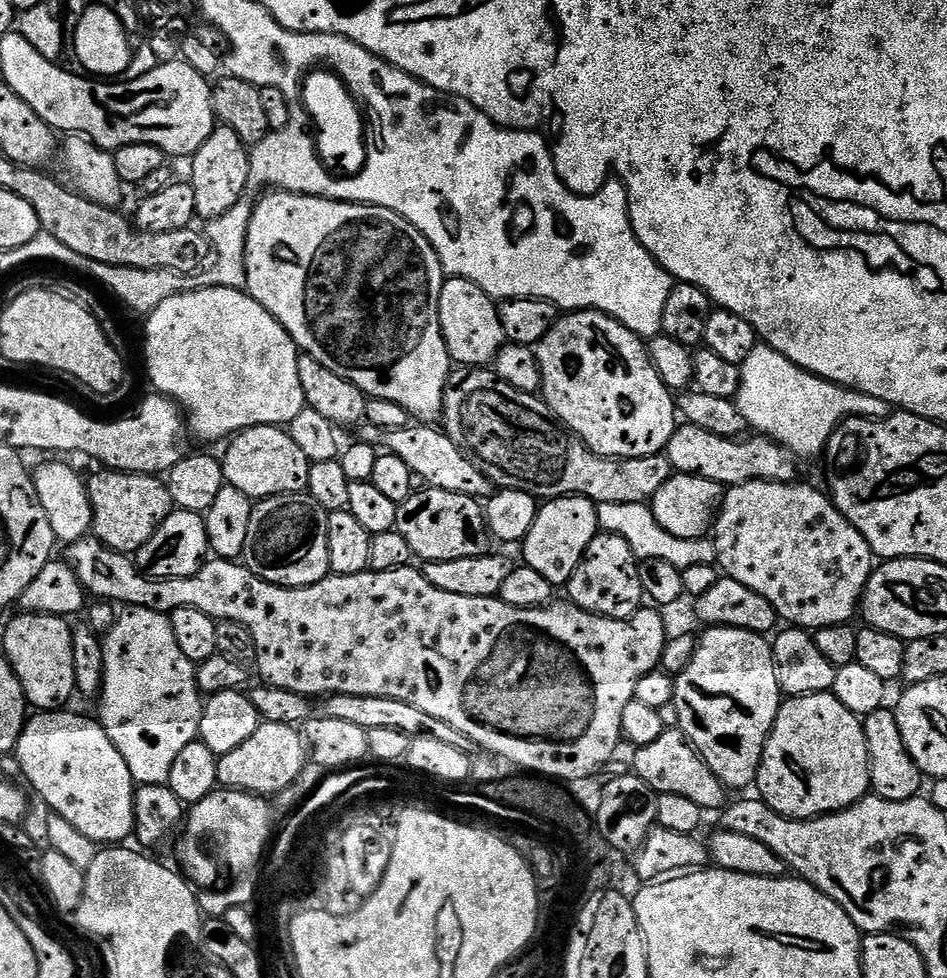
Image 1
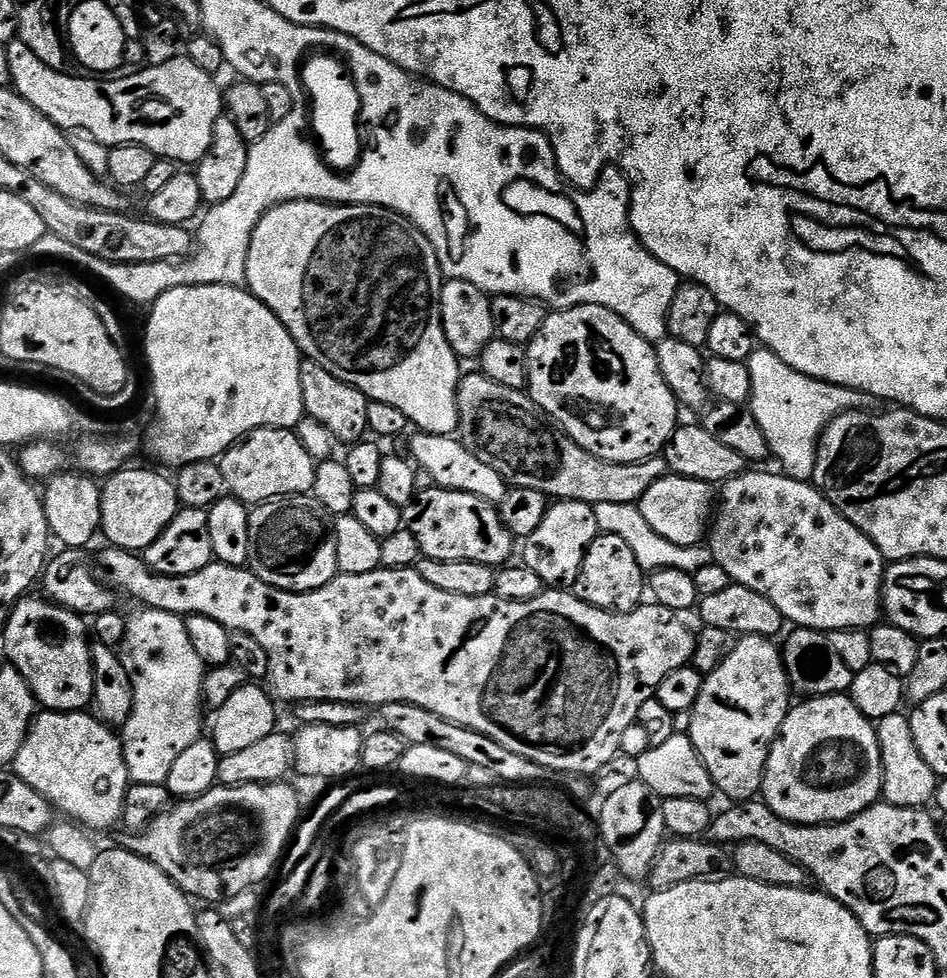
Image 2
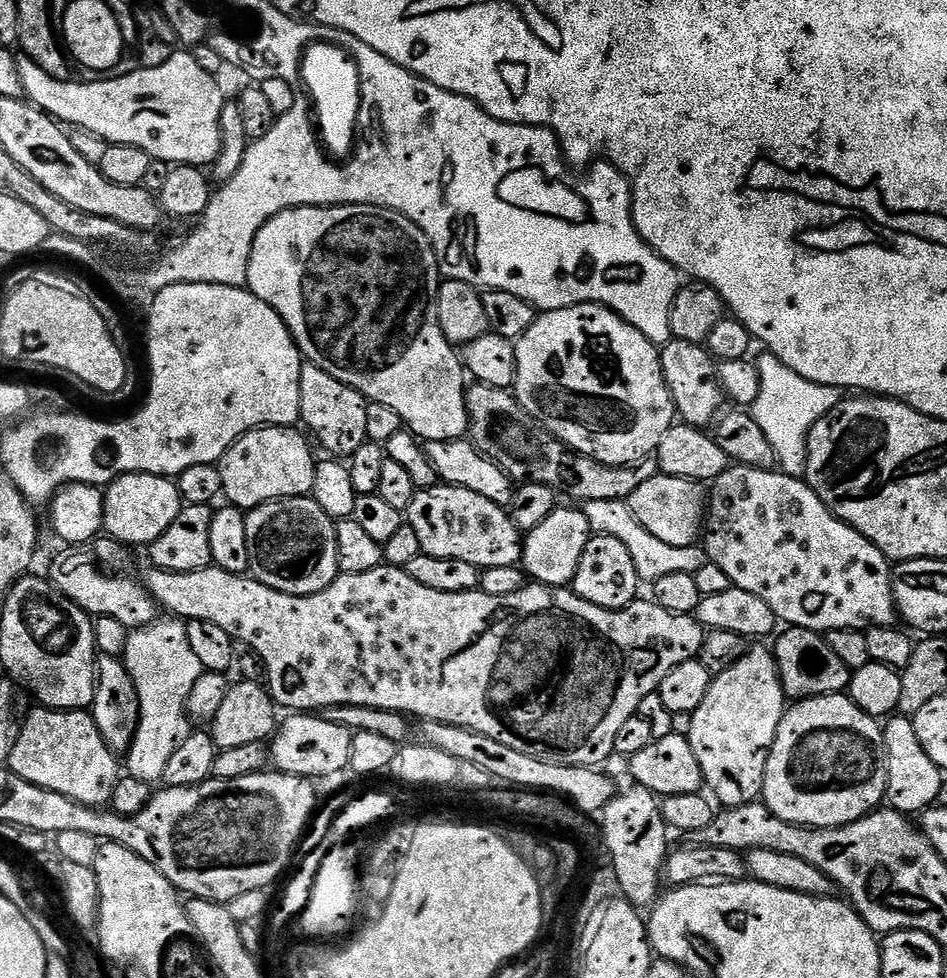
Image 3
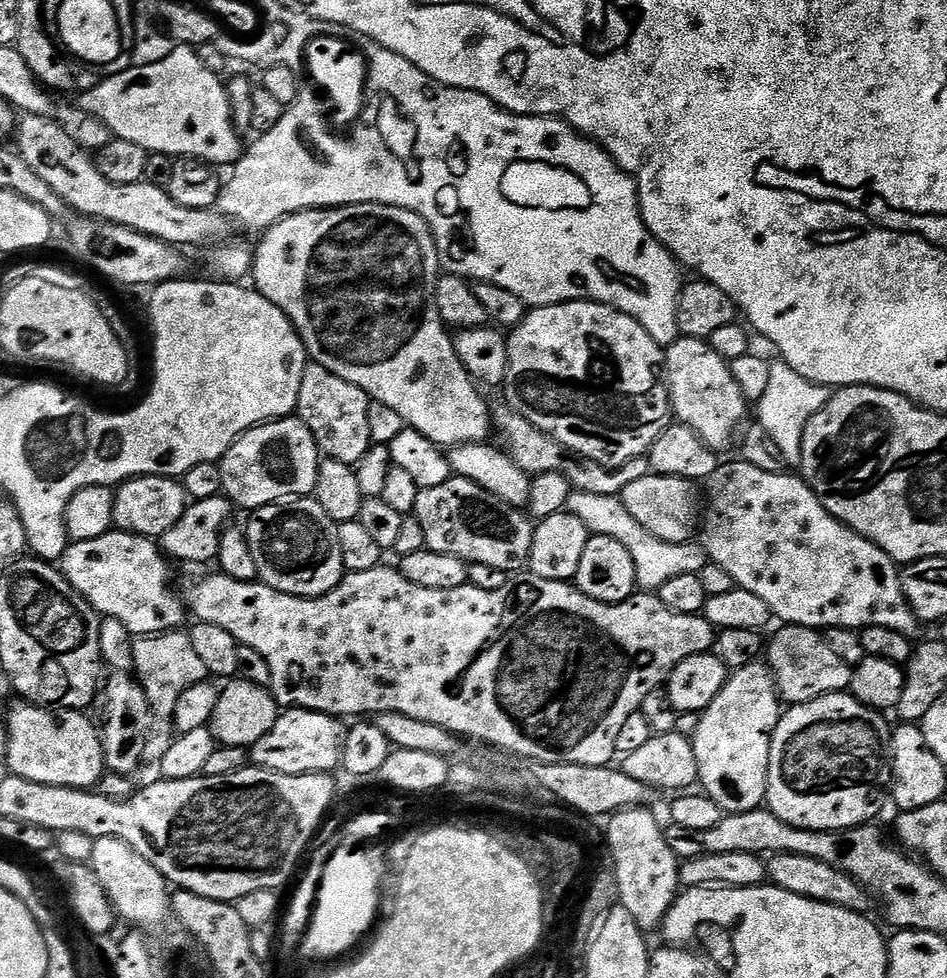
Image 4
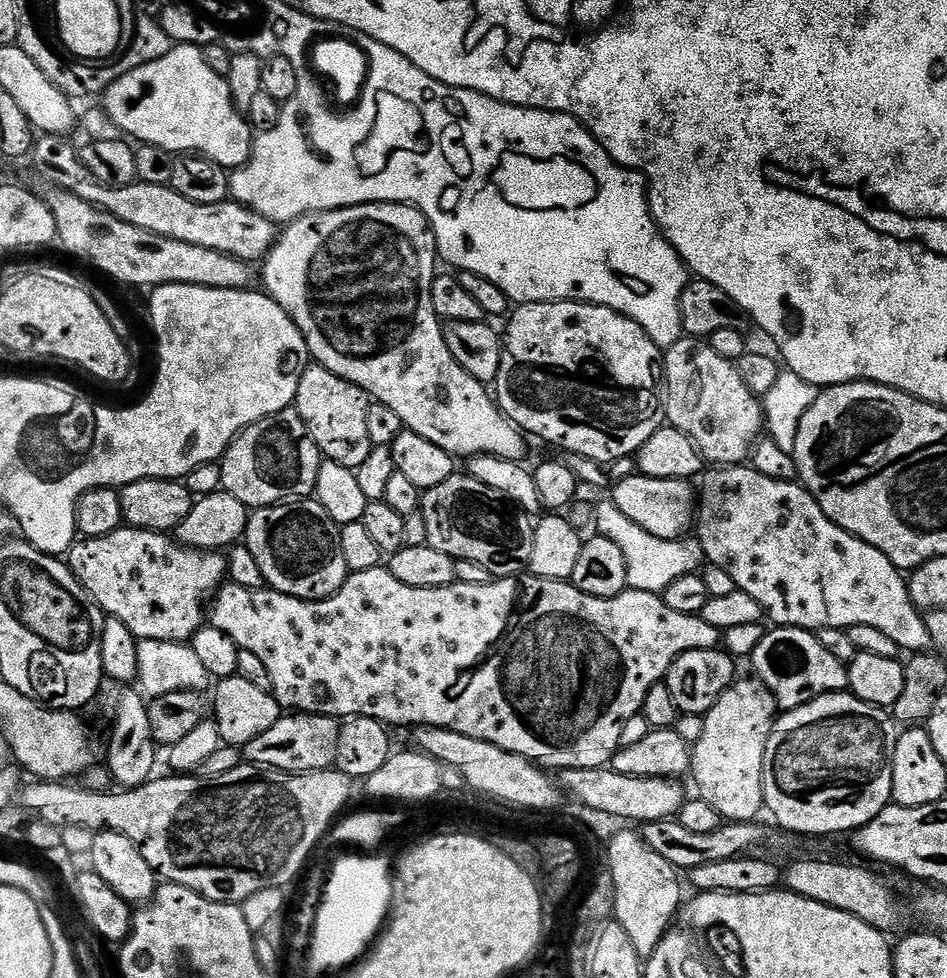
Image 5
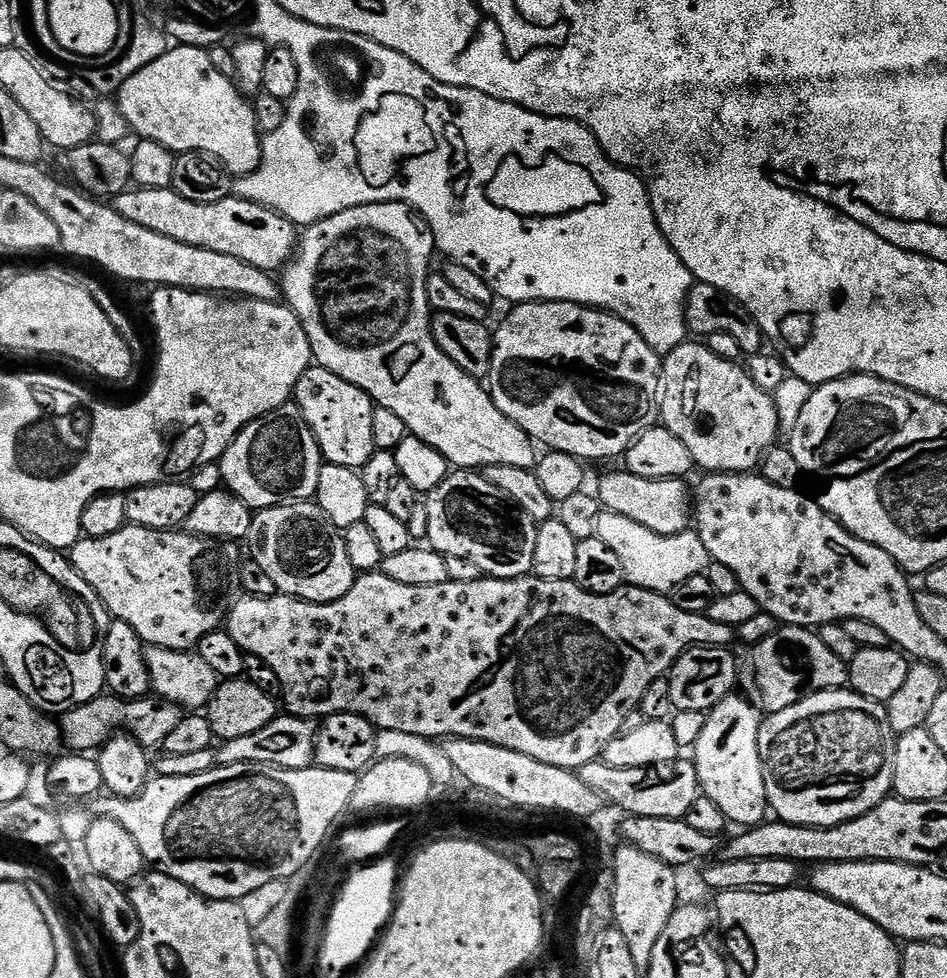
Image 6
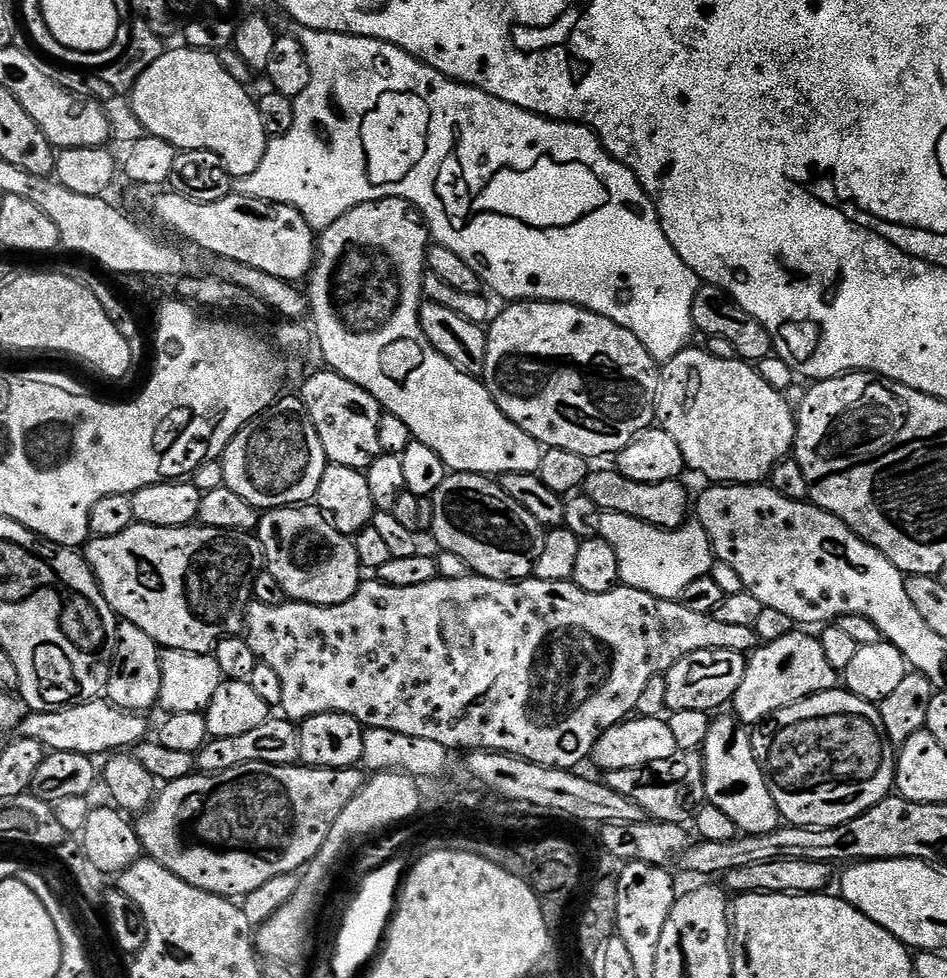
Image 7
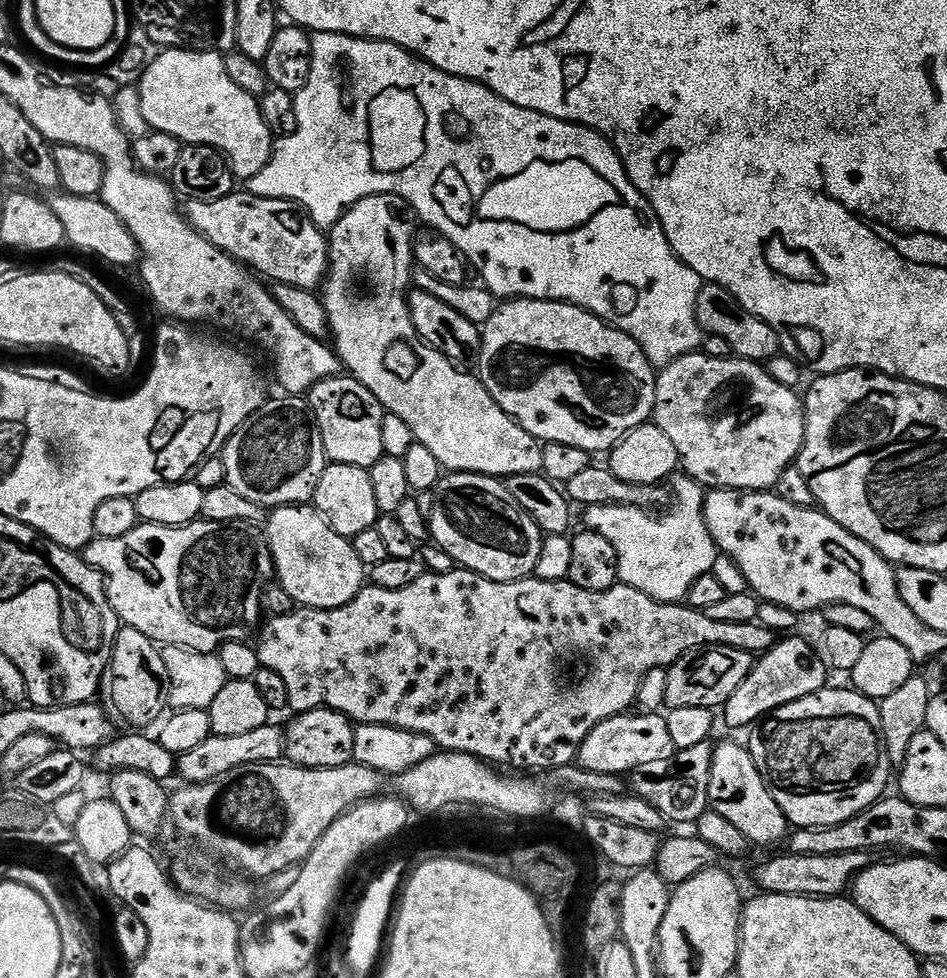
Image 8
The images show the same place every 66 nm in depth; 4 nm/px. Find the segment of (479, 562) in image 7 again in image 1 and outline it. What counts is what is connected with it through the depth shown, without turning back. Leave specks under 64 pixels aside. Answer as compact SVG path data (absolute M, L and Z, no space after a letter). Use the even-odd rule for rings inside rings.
M425 487L423 491L413 491L406 502L399 504L394 529L402 534L402 538L406 538L413 557L420 559L421 556L421 561L427 562L489 555L488 523L484 520L484 510L477 497L430 487Z

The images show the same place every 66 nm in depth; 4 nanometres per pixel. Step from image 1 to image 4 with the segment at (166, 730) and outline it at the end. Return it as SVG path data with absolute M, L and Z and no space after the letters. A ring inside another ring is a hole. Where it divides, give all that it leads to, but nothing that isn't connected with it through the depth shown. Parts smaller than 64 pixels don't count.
M184 630L162 632L159 636L146 636L134 643L135 675L144 688L146 698L152 707L152 715L157 721L171 721L172 711L178 698L188 687L205 683L208 671L202 666L198 653L194 651L191 635Z

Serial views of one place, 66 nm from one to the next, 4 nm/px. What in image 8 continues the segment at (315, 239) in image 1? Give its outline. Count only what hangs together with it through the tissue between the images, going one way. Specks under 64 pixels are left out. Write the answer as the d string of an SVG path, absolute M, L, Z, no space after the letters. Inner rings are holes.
M367 196L359 200L354 207L347 209L344 217L332 225L330 229L330 235L328 236L328 275L324 277L322 299L326 306L328 321L332 327L331 339L336 340L334 351L340 357L341 365L347 369L355 380L360 380L362 386L366 386L370 390L370 394L374 394L374 398L378 398L378 402L384 408L385 413L402 418L402 422L406 422L406 426L410 426L410 430L416 435L416 443L426 446L426 449L434 454L434 457L440 463L441 469L447 470L449 473L476 472L480 476L494 476L497 478L539 473L542 469L541 441L535 440L529 432L522 430L522 426L518 426L516 420L510 419L502 410L502 406L498 406L498 402L494 402L494 398L490 398L490 394L475 375L457 368L442 354L438 354L438 350L428 347L424 343L424 339L417 334L416 327L412 324L412 311L408 308L408 294L413 287L412 242L414 231L412 232L410 225L403 224L396 217L400 212L399 207L401 208L401 205L391 196Z

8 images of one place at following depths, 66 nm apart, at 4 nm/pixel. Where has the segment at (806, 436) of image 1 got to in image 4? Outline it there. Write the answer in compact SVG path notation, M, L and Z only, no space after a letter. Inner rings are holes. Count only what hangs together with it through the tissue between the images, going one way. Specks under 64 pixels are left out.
M783 362L769 363L769 372L770 380L766 385L766 394L762 394L762 398L758 401L758 408L760 408L758 423L782 449L785 461L789 465L796 466L800 462L800 446L806 422L810 422L810 418L814 418L814 414L822 410L830 392L825 385L815 384L813 380L802 378L798 370L794 370Z

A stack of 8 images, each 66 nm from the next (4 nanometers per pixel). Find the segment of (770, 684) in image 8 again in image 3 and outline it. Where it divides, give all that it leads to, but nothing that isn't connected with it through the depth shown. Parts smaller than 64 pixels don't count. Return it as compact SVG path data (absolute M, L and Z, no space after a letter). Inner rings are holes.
M794 627L784 631L788 632L781 631L775 637L774 655L776 669L780 672L780 685L789 701L809 700L811 696L831 696L847 689L850 670L846 662L842 662L842 658L830 650L827 639L821 633Z

